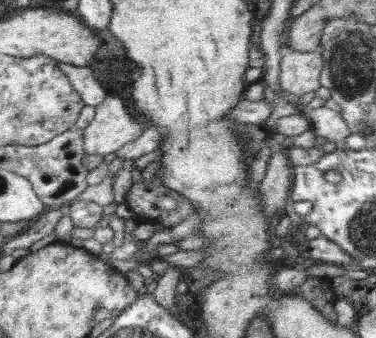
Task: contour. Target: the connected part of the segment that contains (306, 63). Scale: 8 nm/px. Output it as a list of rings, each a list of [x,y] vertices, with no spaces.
[[[290,50],[280,60],[280,85],[294,95],[315,91],[321,87],[319,78],[324,66],[320,52]]]

